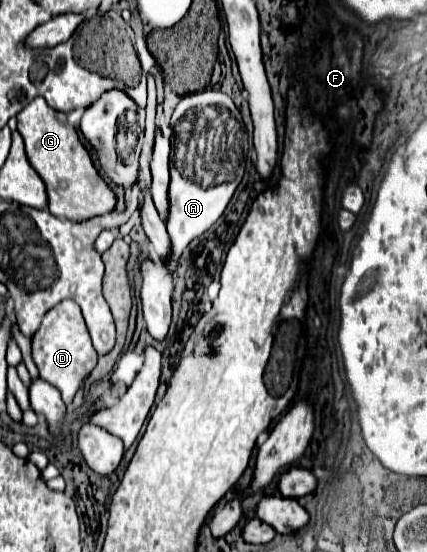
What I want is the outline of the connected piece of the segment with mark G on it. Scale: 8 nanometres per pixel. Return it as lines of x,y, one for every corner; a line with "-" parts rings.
35,98
17,114
17,128
25,140
25,152
31,166
47,186
49,212
53,216
85,222
115,210
117,196
113,188
101,178
91,160
91,152
83,146
77,130
67,122
65,112
57,112
49,108
43,98

